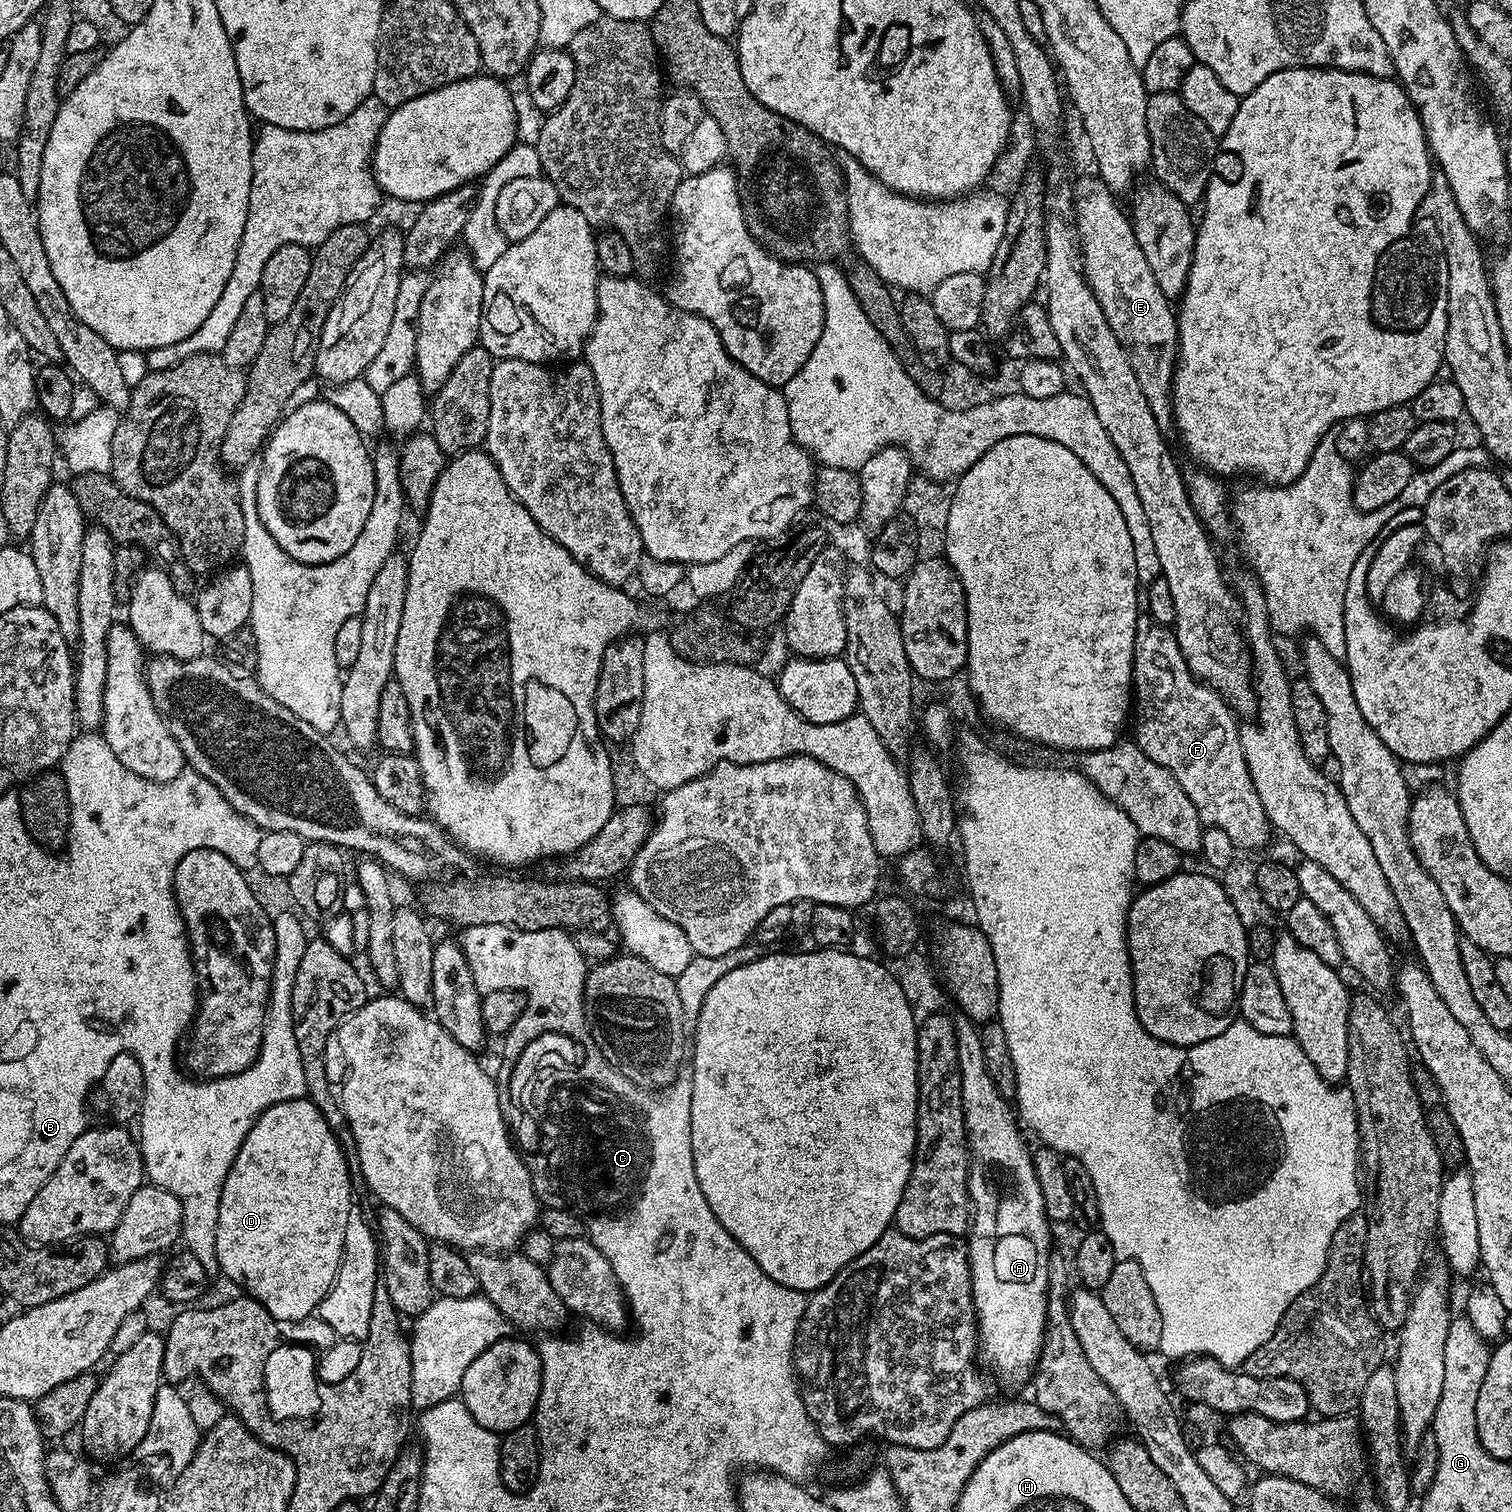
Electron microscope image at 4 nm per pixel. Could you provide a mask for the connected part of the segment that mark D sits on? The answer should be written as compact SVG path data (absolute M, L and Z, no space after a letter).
M287 1100L281 1104L268 1104L256 1120L252 1129L246 1134L244 1141L236 1151L232 1165L226 1174L226 1182L222 1186L222 1198L218 1206L218 1226L216 1227L216 1260L220 1264L220 1272L228 1275L252 1299L257 1300L276 1321L300 1320L313 1315L335 1282L340 1259L343 1256L343 1239L346 1235L346 1220L350 1208L354 1205L352 1198L353 1173L348 1170L344 1151L330 1130L323 1114L312 1105L311 1100Z

